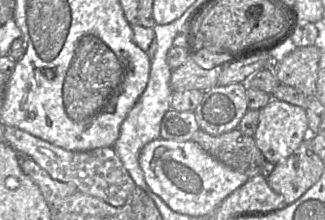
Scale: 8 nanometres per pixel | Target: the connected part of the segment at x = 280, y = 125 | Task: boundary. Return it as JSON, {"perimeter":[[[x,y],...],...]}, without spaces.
{"perimeter":[[[271,99],[259,110],[259,124],[253,138],[267,161],[274,164],[284,161],[308,136],[306,109],[279,99]]]}

